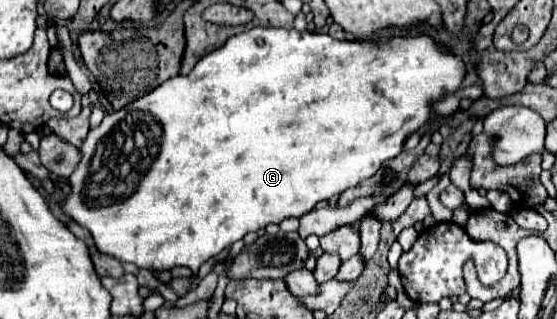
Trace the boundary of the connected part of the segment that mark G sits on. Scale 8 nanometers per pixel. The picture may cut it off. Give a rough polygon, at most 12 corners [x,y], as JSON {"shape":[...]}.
{"shape":[[251,28],[81,146],[63,210],[193,272],[461,88],[429,34]]}

